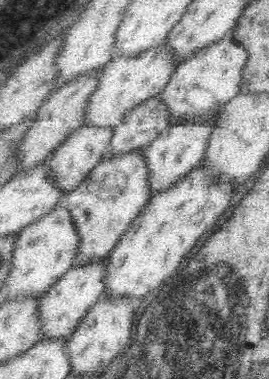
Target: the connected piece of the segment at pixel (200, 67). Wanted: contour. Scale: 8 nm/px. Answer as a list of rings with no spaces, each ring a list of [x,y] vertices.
[[[228,36],[199,51],[177,65],[164,90],[158,94],[168,111],[168,123],[208,123],[216,112],[240,93],[247,52]]]

